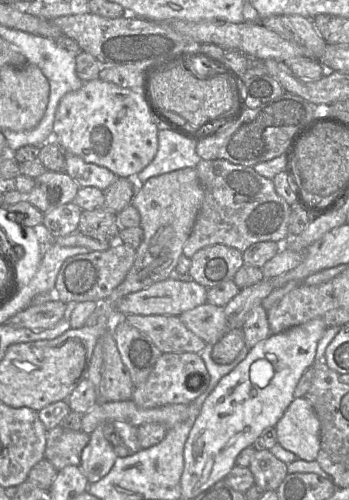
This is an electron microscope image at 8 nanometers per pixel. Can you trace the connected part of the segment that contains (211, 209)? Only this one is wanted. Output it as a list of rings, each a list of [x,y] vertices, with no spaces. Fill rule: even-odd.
[[[226,159],[201,160],[199,164],[197,164],[196,170],[197,170],[198,177],[200,179],[201,185],[204,190],[204,200],[198,212],[191,234],[183,247],[183,255],[185,255],[188,258],[191,258],[199,249],[204,248],[206,246],[214,245],[214,244],[227,245],[243,252],[250,245],[254,243],[269,241],[269,240],[277,242],[282,239],[285,239],[288,236],[290,205],[285,201],[283,197],[281,197],[276,192],[274,183],[272,181],[273,179],[269,179],[264,176],[261,176],[253,169],[253,167],[234,164]]]

